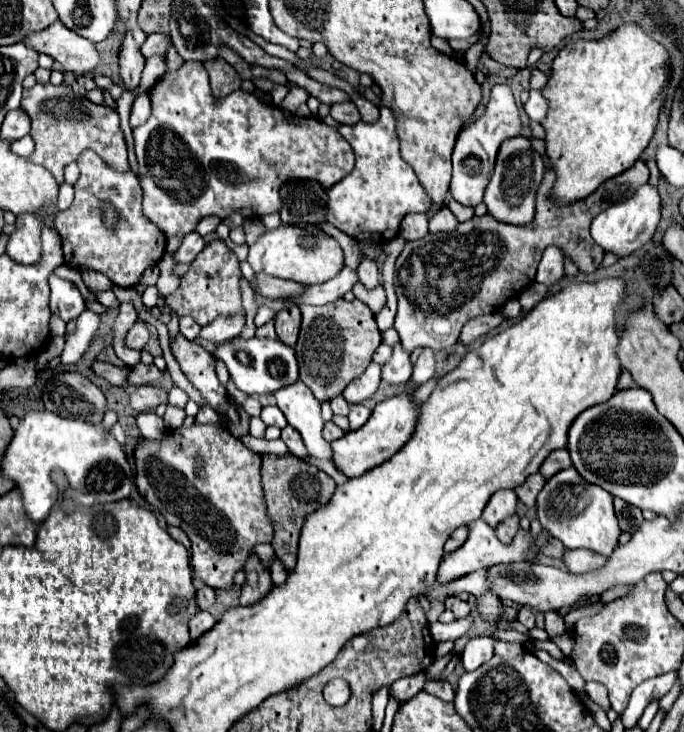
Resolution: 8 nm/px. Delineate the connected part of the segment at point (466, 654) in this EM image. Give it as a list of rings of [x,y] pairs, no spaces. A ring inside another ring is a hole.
[[[472,637],[464,651],[462,651],[462,665],[466,671],[476,671],[480,665],[484,665],[488,659],[492,659],[494,653],[494,639],[488,637]]]

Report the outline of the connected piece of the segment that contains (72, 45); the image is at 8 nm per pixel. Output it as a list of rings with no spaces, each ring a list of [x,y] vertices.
[[[54,21],[44,31],[26,33],[22,43],[30,49],[36,49],[38,53],[50,55],[66,71],[72,71],[76,75],[100,65],[94,43],[80,37],[78,33],[72,33],[68,27],[60,25],[60,21]]]

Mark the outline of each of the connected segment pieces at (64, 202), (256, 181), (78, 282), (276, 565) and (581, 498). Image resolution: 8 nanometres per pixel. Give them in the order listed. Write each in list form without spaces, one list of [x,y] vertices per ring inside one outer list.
[[[68,183],[60,185],[60,193],[58,193],[58,207],[60,207],[62,211],[68,209],[68,207],[72,205],[72,199],[74,199],[74,187],[68,185]]]
[[[186,61],[178,71],[166,73],[150,89],[152,113],[148,121],[134,129],[134,147],[138,157],[138,179],[144,191],[144,213],[168,237],[188,235],[196,229],[202,217],[228,217],[238,211],[244,217],[262,219],[270,213],[280,213],[280,187],[286,181],[310,179],[330,189],[354,167],[354,151],[350,143],[314,117],[284,115],[276,105],[262,103],[254,93],[234,91],[226,99],[216,101],[210,93],[208,73],[200,61]]]
[[[61,265],[59,267],[57,267],[53,273],[55,275],[58,275],[58,277],[68,280],[72,283],[74,283],[79,291],[81,292],[82,296],[85,299],[88,299],[89,301],[95,301],[96,299],[94,299],[94,295],[92,295],[92,293],[89,291],[89,289],[87,289],[87,287],[85,286],[81,273],[77,268],[73,268],[70,267],[68,265]]]
[[[274,557],[270,561],[270,573],[272,573],[272,583],[274,585],[282,585],[284,579],[286,579],[286,575],[288,575],[286,569],[284,569],[284,565],[282,565],[282,561],[278,557]]]
[[[568,467],[546,481],[544,489],[538,493],[536,507],[542,527],[552,533],[552,537],[560,539],[568,549],[586,547],[608,557],[618,545],[620,527],[612,505],[612,495],[602,487],[584,481],[574,467]]]

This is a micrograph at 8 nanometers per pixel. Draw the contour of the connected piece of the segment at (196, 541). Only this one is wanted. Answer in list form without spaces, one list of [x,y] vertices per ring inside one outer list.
[[[200,425],[180,427],[168,431],[160,441],[140,439],[134,447],[136,461],[136,487],[138,493],[156,507],[168,525],[180,527],[192,541],[192,565],[198,579],[206,585],[226,589],[232,585],[232,577],[240,571],[250,555],[250,549],[258,543],[272,541],[272,523],[264,509],[264,493],[260,483],[260,455],[248,449],[240,439],[232,437],[226,427]]]

